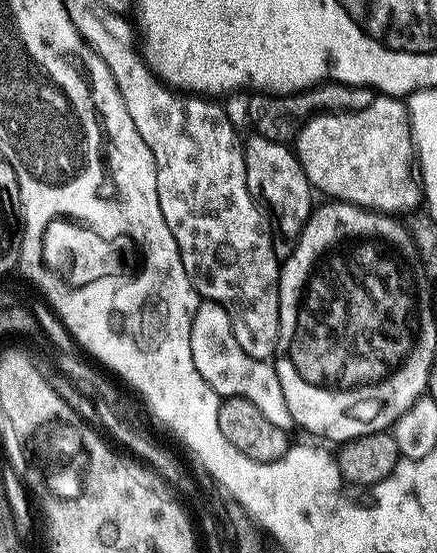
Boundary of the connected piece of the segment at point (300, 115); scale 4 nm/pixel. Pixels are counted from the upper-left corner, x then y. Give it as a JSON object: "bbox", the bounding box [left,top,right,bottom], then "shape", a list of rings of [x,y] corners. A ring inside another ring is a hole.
{"bbox":[250,82,376,144],"shape":[[[327,82],[316,88],[308,88],[304,92],[293,92],[291,96],[271,96],[254,94],[250,100],[250,120],[254,123],[253,131],[259,136],[281,144],[293,141],[302,129],[316,116],[324,116],[328,112],[359,112],[376,99],[373,88],[359,88],[356,84],[336,84]]]}

